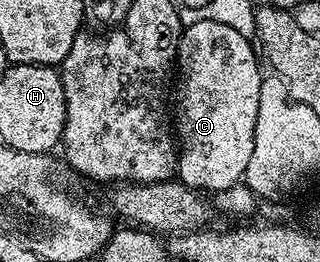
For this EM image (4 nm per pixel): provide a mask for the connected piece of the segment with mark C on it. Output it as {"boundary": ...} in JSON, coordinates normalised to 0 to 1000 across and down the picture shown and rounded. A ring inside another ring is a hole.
{"boundary":[[[663,80],[594,84],[559,141],[553,279],[572,290],[572,359],[553,416],[553,676],[597,721],[681,729],[763,687],[825,302],[784,168],[753,118]]]}

